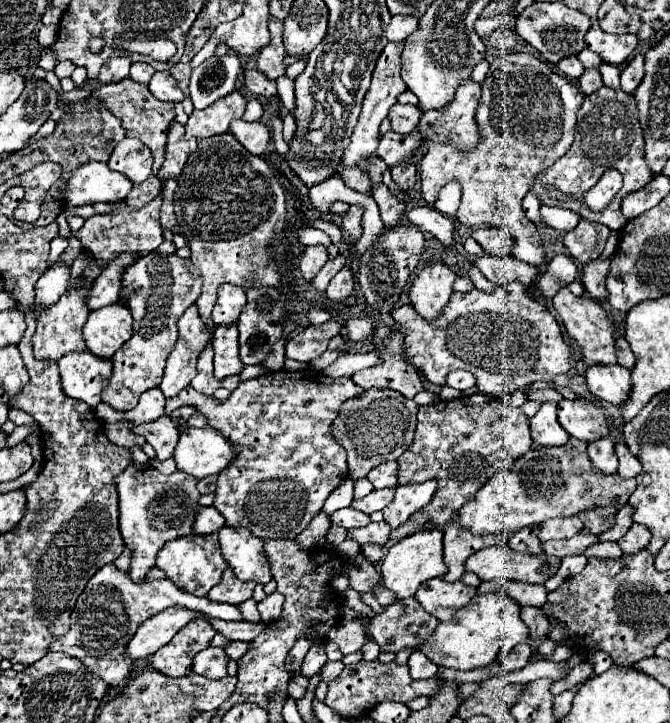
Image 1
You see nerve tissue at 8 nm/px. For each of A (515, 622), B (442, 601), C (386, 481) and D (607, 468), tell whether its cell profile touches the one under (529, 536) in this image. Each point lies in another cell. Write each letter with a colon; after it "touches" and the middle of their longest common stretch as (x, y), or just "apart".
A: apart
B: apart
C: apart
D: apart

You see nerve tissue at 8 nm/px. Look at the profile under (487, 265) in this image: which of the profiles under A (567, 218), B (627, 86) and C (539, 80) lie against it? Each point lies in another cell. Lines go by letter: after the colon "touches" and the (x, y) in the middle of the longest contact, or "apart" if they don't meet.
A: apart
B: apart
C: touches (525, 262)

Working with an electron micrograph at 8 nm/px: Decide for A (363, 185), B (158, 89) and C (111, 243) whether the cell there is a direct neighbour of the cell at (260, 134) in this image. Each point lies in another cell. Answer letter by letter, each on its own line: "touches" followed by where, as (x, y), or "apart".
A: apart
B: apart
C: apart

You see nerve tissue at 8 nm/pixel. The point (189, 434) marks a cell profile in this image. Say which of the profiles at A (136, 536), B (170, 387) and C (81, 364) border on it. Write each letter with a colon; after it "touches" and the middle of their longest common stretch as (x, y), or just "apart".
A: touches (187, 473)
B: apart
C: apart

